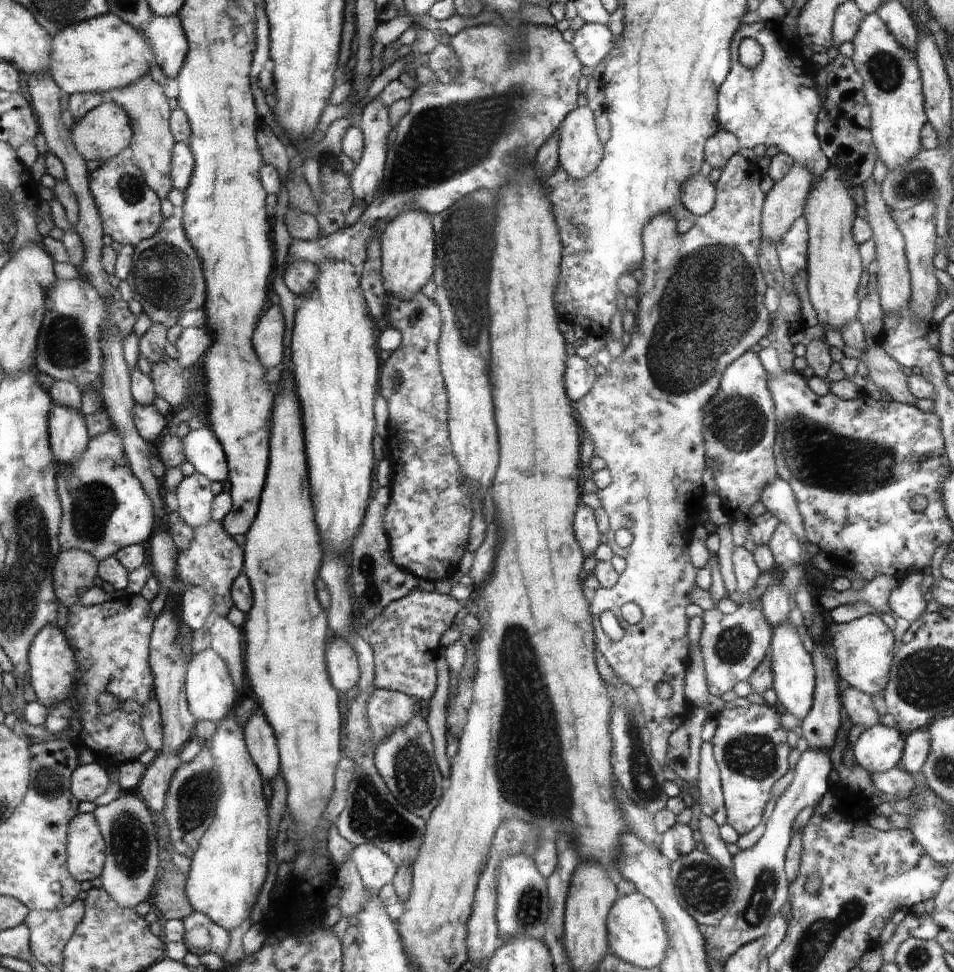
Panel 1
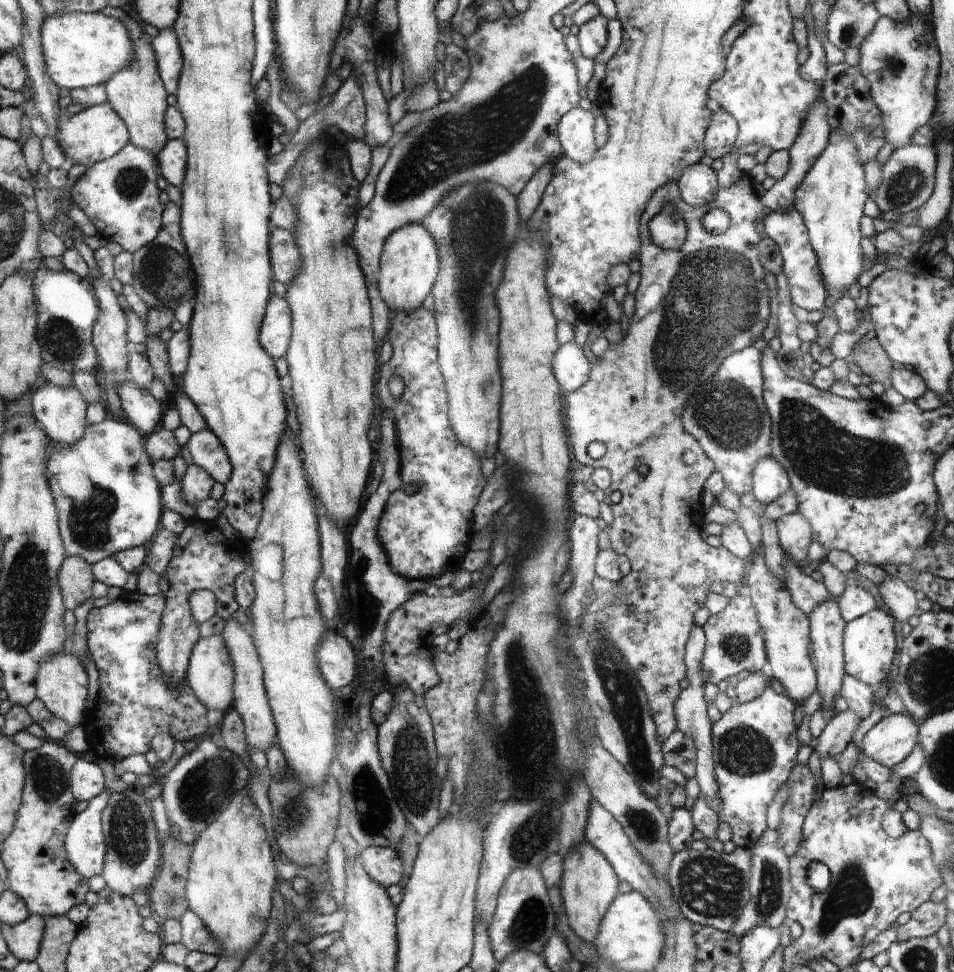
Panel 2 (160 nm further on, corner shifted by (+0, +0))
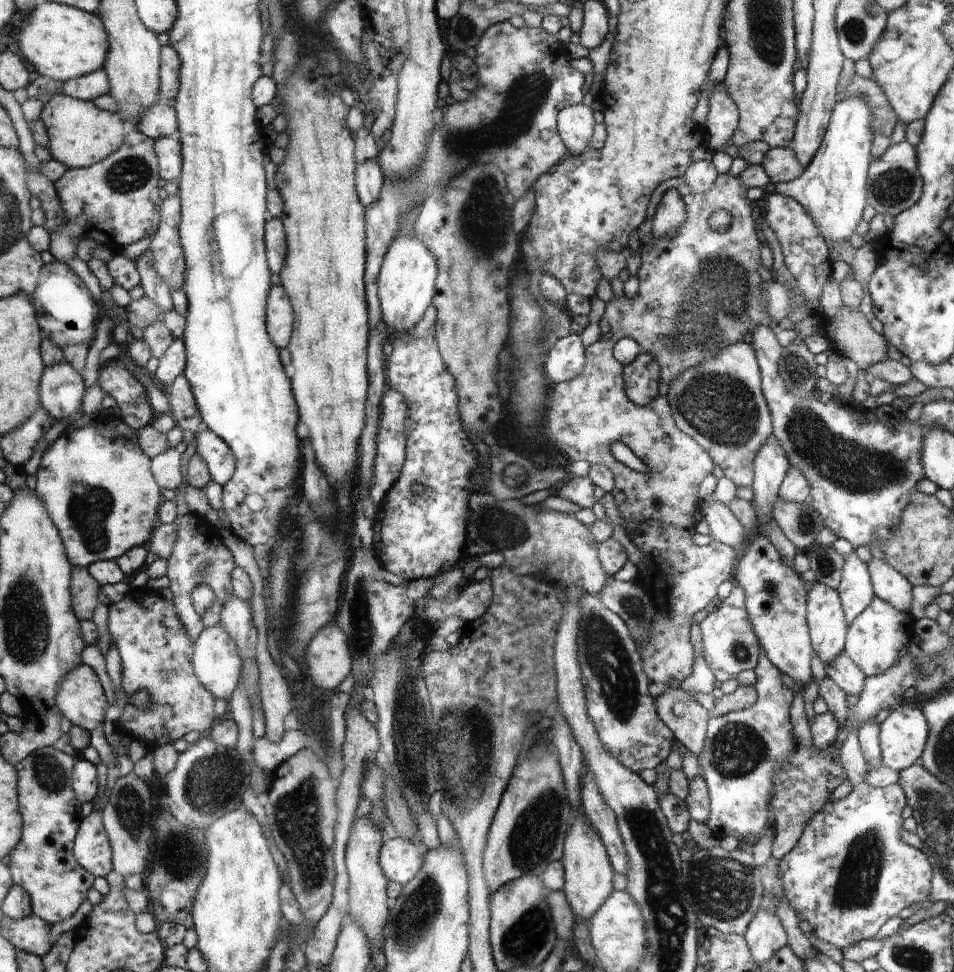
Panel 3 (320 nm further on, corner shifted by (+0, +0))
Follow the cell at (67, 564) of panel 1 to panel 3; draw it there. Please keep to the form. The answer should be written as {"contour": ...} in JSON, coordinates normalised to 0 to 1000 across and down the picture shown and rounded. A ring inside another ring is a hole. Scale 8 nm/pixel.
{"contour":[[[77,582],[77,624],[86,638],[96,638],[99,626],[103,623],[104,602],[90,583]]]}

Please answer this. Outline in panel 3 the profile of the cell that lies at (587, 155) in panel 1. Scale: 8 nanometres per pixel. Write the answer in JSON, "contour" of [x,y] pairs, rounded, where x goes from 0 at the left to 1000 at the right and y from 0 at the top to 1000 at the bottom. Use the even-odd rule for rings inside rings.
{"contour":[[[605,107],[591,110],[585,118],[585,136],[595,152],[595,158],[613,156],[623,134],[623,115],[619,109]]]}

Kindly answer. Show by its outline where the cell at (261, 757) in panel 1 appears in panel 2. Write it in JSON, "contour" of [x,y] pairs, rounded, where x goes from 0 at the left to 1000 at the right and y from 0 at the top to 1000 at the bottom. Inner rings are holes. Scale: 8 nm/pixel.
{"contour":[[[246,636],[236,639],[233,653],[236,663],[240,666],[241,675],[247,689],[247,706],[244,708],[244,716],[247,718],[247,722],[244,723],[243,728],[254,738],[257,758],[262,772],[270,770],[270,772],[276,772],[279,775],[281,767],[289,760],[290,749],[280,719],[276,701],[276,685],[271,680],[265,656],[260,653],[256,644],[249,641]]]}

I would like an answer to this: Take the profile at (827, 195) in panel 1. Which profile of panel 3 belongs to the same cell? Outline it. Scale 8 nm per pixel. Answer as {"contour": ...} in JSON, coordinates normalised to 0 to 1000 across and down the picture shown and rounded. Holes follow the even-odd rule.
{"contour":[[[906,98],[878,103],[864,146],[851,167],[835,184],[813,189],[814,199],[835,206],[849,219],[869,255],[889,247],[905,225],[914,130],[915,113]]]}

